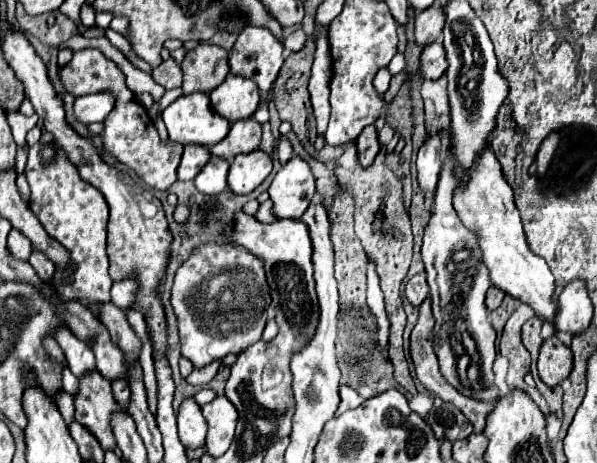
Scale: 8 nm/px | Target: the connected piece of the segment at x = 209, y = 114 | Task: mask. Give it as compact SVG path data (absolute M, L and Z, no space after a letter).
M202 92L180 96L162 112L162 118L170 140L184 146L214 146L230 130L230 122L212 110L208 94Z

